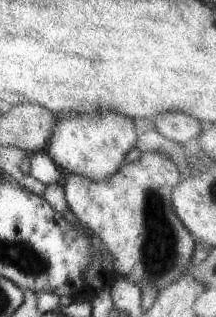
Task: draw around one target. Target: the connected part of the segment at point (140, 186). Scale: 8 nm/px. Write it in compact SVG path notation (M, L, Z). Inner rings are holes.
M147 152L134 163L123 164L116 174L104 180L92 180L77 174L63 173L61 184L68 208L78 218L82 227L88 227L92 235L100 237L114 257L119 277L134 282L140 289L141 281L151 283L159 291L184 276L185 265L191 262L196 240L178 220L171 205L171 194L182 177L177 166L163 152Z

